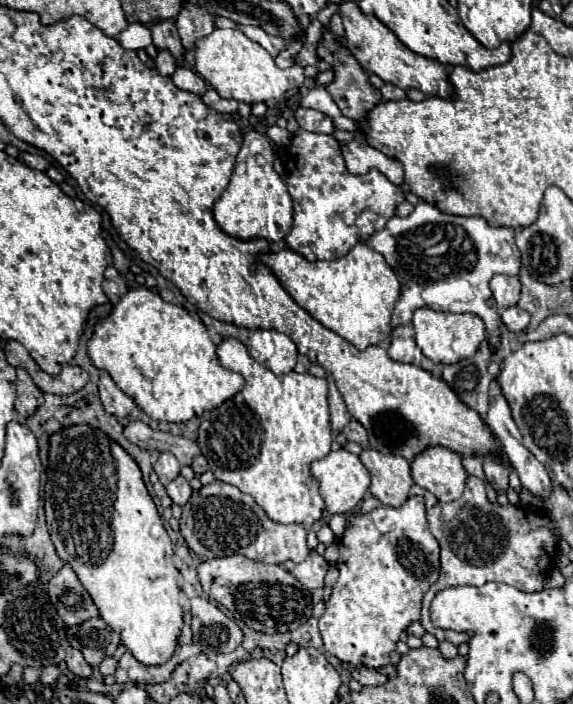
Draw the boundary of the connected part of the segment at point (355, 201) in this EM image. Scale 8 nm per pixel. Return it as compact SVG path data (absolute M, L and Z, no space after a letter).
M298 129L288 153L290 161L286 161L284 181L294 203L294 225L286 245L308 261L344 257L356 243L382 231L404 201L402 189L392 185L380 171L372 169L364 175L348 173L334 135Z

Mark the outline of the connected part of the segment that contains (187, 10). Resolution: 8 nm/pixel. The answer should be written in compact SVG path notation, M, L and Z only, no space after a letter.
M184 3L182 11L176 17L176 29L186 51L194 51L196 41L216 29L214 19L216 15L212 15L208 9L196 7L194 3Z

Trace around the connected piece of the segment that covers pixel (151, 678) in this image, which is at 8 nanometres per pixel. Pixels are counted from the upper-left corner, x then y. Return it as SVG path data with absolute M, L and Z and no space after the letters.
M124 653L122 659L118 661L114 679L116 683L162 683L168 681L172 671L176 667L176 655L166 663L166 665L158 665L158 667L146 667L142 663L138 663L130 653Z

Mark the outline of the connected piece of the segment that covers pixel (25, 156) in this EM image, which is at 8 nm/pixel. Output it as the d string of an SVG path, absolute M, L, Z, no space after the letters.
M20 153L20 161L26 163L28 167L32 169L38 169L38 171L46 171L50 167L50 163L42 157L42 155L30 155L30 153Z

